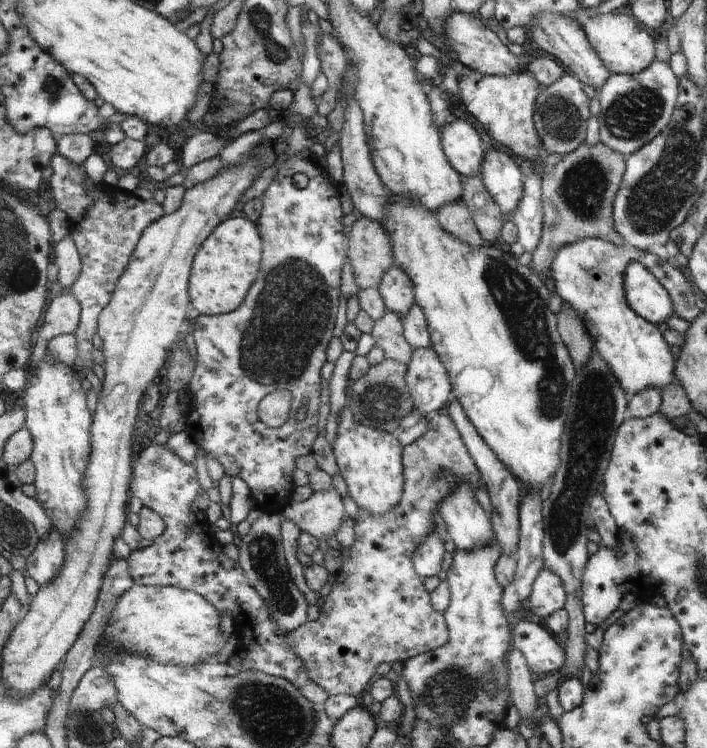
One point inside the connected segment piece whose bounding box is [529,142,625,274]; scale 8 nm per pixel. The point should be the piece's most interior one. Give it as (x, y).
(578, 191)

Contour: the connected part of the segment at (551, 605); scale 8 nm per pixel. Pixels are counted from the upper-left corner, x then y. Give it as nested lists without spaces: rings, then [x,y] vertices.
[[[543,568],[533,583],[530,610],[546,620],[553,612],[563,609],[566,600],[561,579],[549,568]]]

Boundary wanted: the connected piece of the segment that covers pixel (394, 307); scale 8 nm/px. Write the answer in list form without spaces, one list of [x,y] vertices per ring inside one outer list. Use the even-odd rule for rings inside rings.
[[[397,267],[389,268],[385,272],[380,286],[377,286],[383,295],[383,300],[390,311],[401,316],[409,314],[409,310],[416,304],[415,286],[404,269]]]

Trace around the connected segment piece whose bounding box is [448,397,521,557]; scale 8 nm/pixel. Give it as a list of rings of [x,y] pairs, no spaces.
[[[454,397],[448,406],[448,415],[452,417],[460,434],[464,439],[465,446],[469,449],[473,462],[480,470],[481,478],[485,480],[486,490],[490,497],[492,512],[491,522],[493,522],[493,530],[495,530],[496,543],[501,549],[501,554],[505,556],[514,556],[519,552],[519,543],[521,542],[521,522],[520,522],[520,506],[521,506],[521,482],[508,466],[499,460],[491,447],[483,440],[475,425],[469,420],[467,413],[463,410],[459,401]]]

